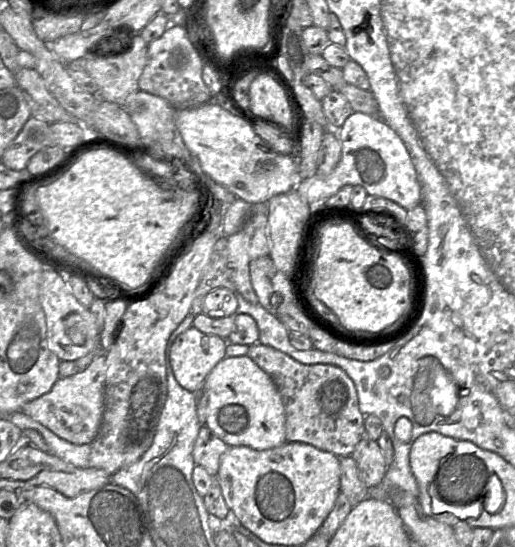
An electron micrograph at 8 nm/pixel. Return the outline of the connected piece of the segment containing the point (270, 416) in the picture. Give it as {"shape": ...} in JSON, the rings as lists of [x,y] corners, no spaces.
{"shape":[[[248,355],[222,359],[207,376],[204,389],[208,399],[205,426],[229,447],[267,450],[287,442],[282,398],[271,377]]]}

